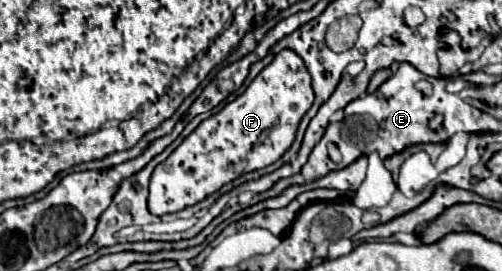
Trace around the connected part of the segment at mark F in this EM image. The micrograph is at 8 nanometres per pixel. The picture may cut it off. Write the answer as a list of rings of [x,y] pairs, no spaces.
[[[280,50],[274,60],[232,102],[188,134],[182,144],[154,168],[148,210],[156,216],[184,210],[204,200],[234,178],[274,164],[294,142],[302,116],[314,102],[310,74],[294,50]]]

